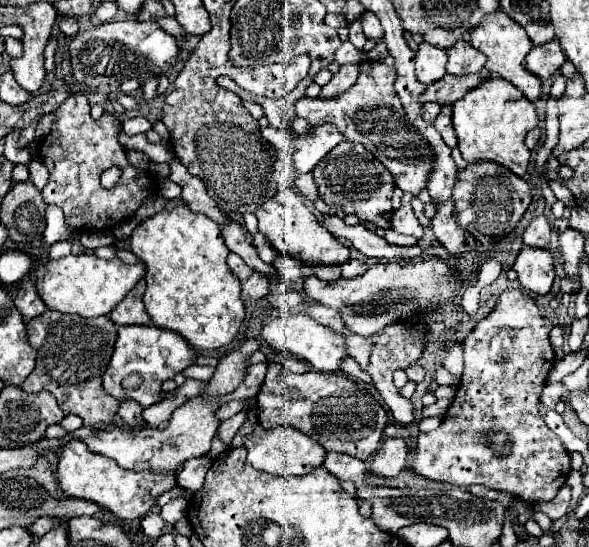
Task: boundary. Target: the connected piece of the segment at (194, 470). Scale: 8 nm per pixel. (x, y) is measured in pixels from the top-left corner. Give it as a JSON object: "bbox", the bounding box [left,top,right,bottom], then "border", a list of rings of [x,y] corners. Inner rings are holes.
{"bbox":[178,456,212,492],"border":[[[206,456],[188,460],[184,464],[184,470],[178,474],[178,484],[190,492],[196,492],[204,484],[204,476],[210,466],[212,466],[212,460],[208,460]]]}

